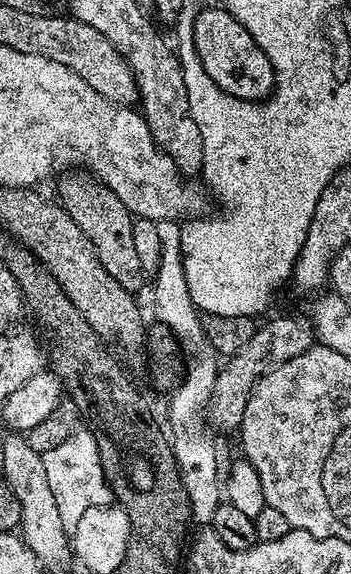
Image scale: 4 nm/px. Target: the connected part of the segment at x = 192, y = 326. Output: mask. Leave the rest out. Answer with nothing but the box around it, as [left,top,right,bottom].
[153,219,224,525]

